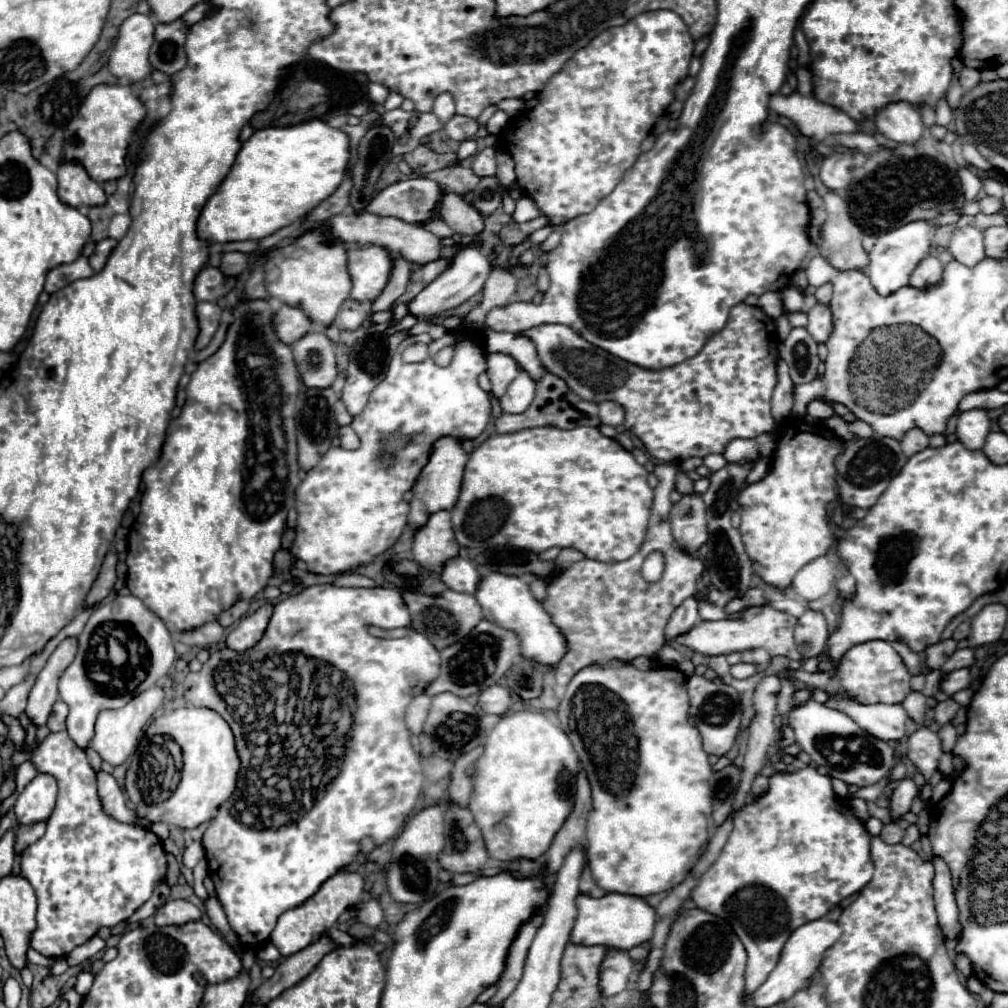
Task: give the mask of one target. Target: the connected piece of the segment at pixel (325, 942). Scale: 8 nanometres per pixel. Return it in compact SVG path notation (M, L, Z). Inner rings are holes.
M322 936L322 940L310 944L308 948L284 958L280 962L280 966L276 968L274 976L270 980L264 980L264 984L256 990L256 998L254 1002L260 1004L268 1004L270 1000L274 1000L278 994L282 994L284 990L292 988L294 984L298 984L302 978L306 978L316 966L318 962L336 948L336 944L332 942L332 938Z

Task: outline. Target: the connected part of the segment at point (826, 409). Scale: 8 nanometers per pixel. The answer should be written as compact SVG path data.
M820 400L810 402L808 412L810 412L814 418L820 418L820 420L826 420L826 418L832 418L832 416L834 416L834 410L832 410L826 402L820 402Z

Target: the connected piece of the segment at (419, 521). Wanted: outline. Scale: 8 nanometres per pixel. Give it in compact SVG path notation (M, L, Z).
M448 436L448 438L440 438L430 454L430 462L424 466L418 482L412 488L412 500L410 500L410 512L408 512L408 522L412 532L416 532L418 528L422 528L422 524L426 524L426 516L440 512L440 510L452 510L456 500L458 500L458 492L460 492L460 484L462 484L462 472L466 466L468 454L462 450L460 440Z

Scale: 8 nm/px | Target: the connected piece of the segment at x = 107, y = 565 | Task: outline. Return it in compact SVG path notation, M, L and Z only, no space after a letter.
M108 552L106 558L104 558L104 564L100 568L100 574L96 578L96 582L92 584L88 596L86 596L86 606L94 606L98 604L100 600L104 600L112 588L114 588L114 582L116 582L116 554L114 552Z

